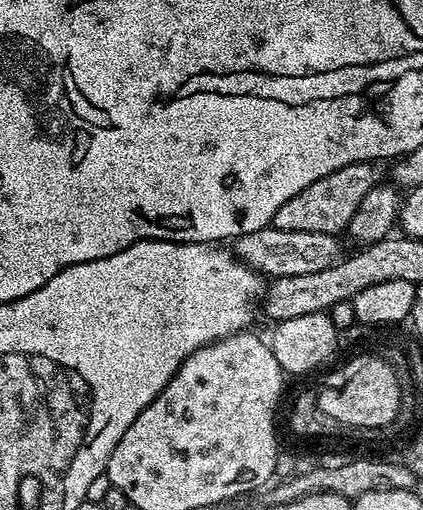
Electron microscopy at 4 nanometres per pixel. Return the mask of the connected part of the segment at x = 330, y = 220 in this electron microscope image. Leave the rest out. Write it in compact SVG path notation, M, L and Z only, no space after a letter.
M372 163L352 164L335 170L330 176L311 182L307 190L299 190L295 198L283 202L275 217L275 226L279 230L307 230L315 234L337 236L361 212L363 198L375 187Z

